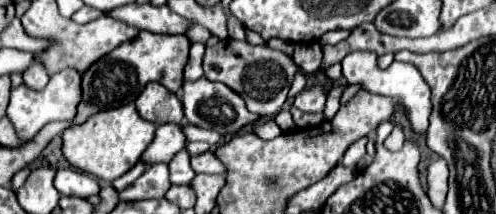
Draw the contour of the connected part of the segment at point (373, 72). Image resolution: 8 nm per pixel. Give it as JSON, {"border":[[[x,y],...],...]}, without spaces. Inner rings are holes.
{"border":[[[351,52],[347,58],[343,58],[343,76],[347,78],[347,84],[359,84],[363,90],[379,96],[397,98],[399,106],[403,106],[411,130],[415,134],[425,134],[429,126],[429,114],[431,114],[431,102],[429,102],[429,88],[425,80],[419,76],[419,72],[409,63],[394,60],[386,69],[381,70],[377,66],[377,56],[373,52]]]}

